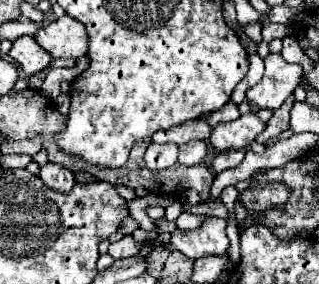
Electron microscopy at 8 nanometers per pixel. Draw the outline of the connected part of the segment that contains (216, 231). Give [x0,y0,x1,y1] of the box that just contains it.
[171,217,229,259]

